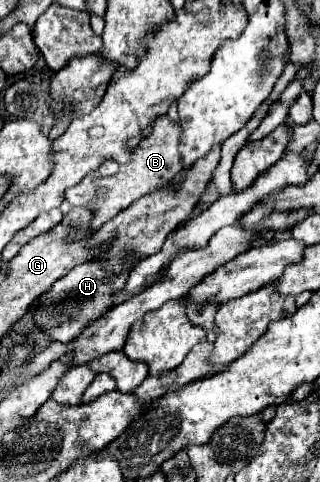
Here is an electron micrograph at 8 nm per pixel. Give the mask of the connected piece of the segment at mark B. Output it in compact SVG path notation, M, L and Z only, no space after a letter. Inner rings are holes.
M161 114L151 130L151 136L147 136L143 142L139 142L139 146L135 148L133 160L127 164L117 164L115 160L107 160L103 166L99 166L95 172L87 174L79 184L71 186L71 190L65 192L65 200L71 206L83 206L87 202L91 202L91 194L95 194L95 186L103 186L107 190L107 194L95 202L95 230L107 222L109 218L113 218L119 210L127 208L131 202L135 202L135 198L149 194L151 190L157 190L159 186L171 182L175 178L177 172L181 172L181 154L179 154L179 144L181 144L181 126L175 124L167 114Z

